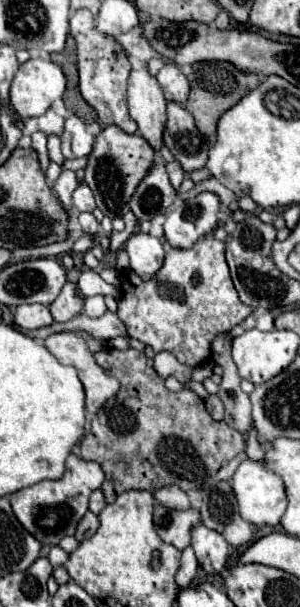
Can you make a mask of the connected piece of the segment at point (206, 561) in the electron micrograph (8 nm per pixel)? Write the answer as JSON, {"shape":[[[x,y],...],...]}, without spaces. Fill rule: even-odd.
{"shape":[[[199,525],[193,529],[191,547],[193,547],[199,567],[203,567],[203,571],[219,573],[227,565],[229,545],[221,533],[211,531],[205,525]]]}

